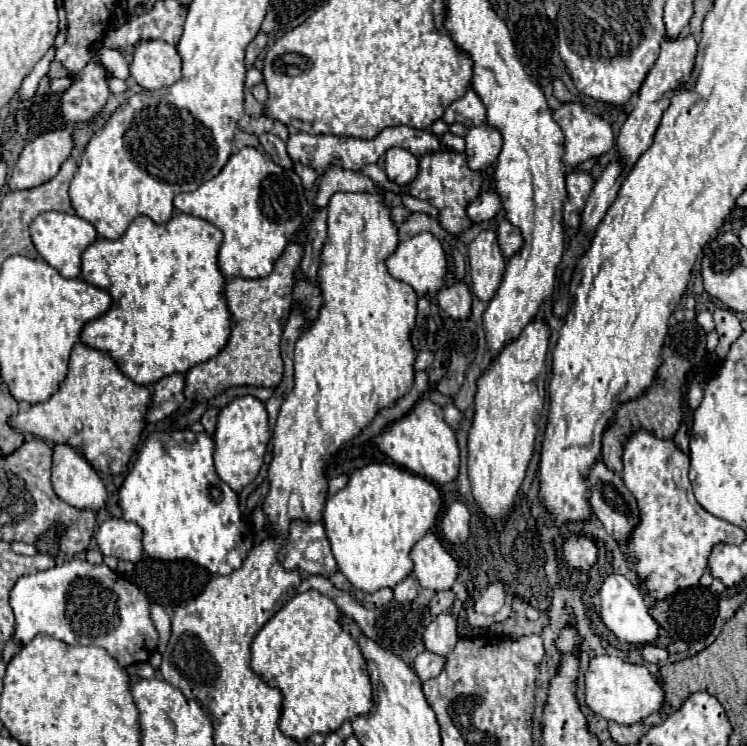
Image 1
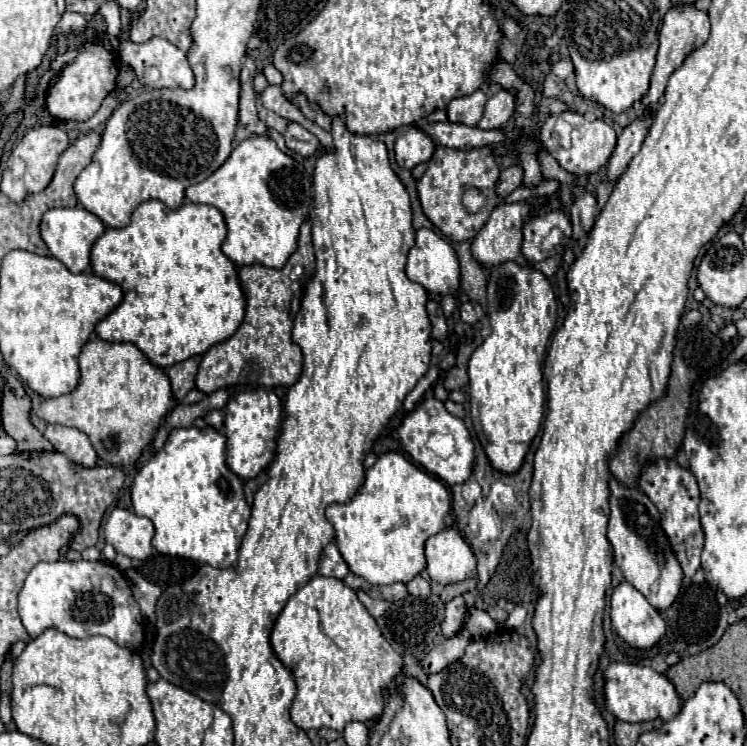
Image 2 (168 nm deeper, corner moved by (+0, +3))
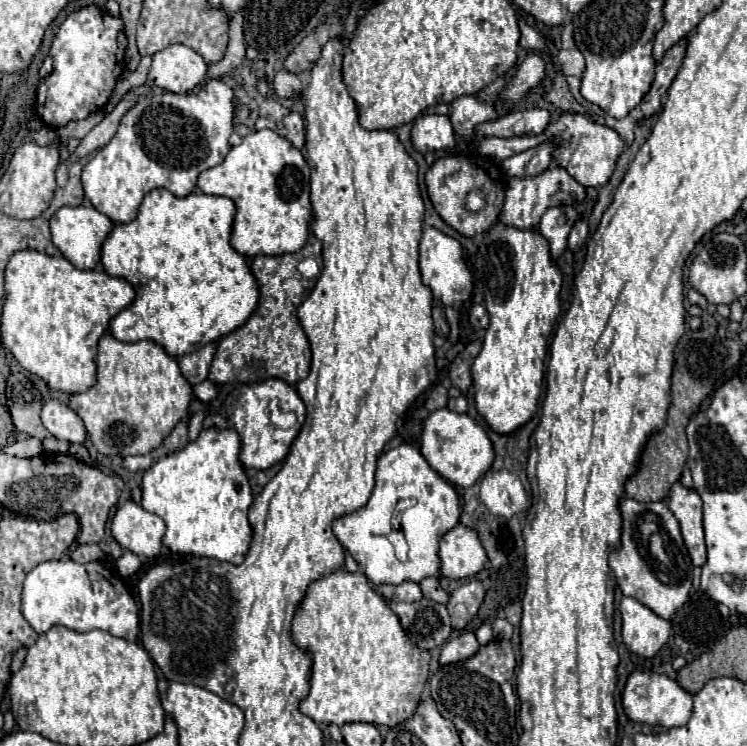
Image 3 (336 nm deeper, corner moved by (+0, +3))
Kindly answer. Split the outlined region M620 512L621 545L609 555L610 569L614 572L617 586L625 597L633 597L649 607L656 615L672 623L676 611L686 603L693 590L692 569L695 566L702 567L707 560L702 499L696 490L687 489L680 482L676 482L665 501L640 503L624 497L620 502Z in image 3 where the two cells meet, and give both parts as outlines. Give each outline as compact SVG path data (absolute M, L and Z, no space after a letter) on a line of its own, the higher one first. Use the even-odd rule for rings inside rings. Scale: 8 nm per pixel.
M676 482L672 485L665 503L680 523L681 533L692 558L692 564L702 567L707 560L702 499L696 490L687 489L680 482Z
M623 498L621 545L609 555L610 569L625 597L633 597L656 615L673 622L675 613L686 603L692 587L692 564L681 527L665 501L640 503Z

